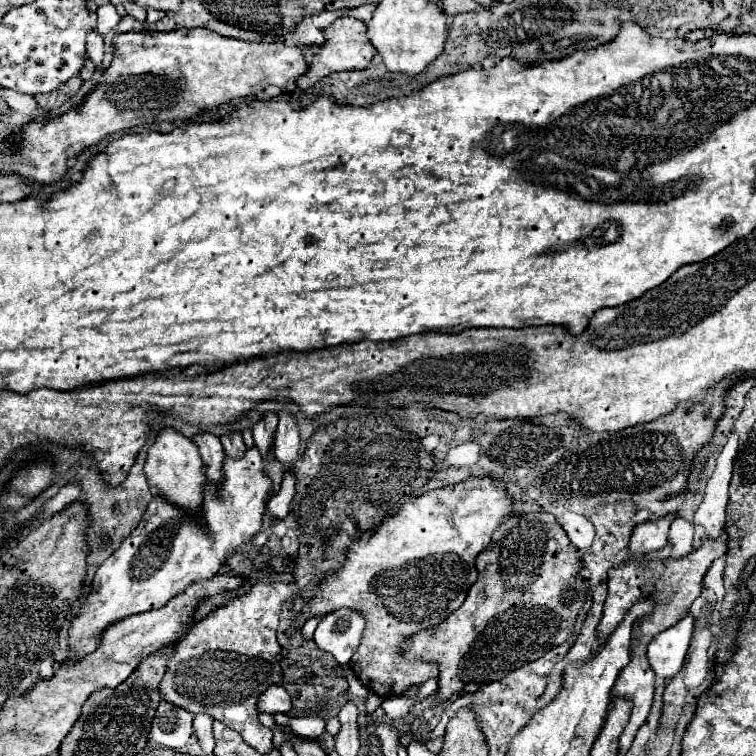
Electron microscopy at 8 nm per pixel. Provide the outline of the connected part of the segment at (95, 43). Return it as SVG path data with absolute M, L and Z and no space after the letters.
M95 31L91 32L91 34L87 36L86 49L87 55L95 66L100 65L104 56L104 43L103 39L97 35Z

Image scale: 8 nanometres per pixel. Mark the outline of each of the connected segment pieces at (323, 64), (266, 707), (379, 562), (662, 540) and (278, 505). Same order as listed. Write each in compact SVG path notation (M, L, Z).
M341 16L337 18L329 28L323 30L325 32L325 38L327 42L323 44L321 52L315 54L311 66L309 66L309 72L307 72L307 78L309 78L309 84L317 82L319 78L323 76L329 76L333 72L341 72L341 70L363 70L371 58L375 56L375 48L367 42L367 36L365 36L365 24L357 18L351 18L351 16Z
M271 686L269 690L265 690L265 694L261 694L259 702L257 702L259 712L269 712L269 714L289 714L291 712L291 698L285 692L283 686Z
M469 476L467 480L455 486L431 490L415 500L405 502L395 516L383 520L383 524L377 528L377 532L373 532L369 540L353 542L353 546L347 552L345 566L325 580L317 596L309 602L309 606L303 608L301 616L295 620L295 626L303 626L307 618L335 612L341 606L355 608L363 612L367 618L367 630L351 658L351 670L361 680L361 684L383 698L399 696L409 686L423 684L425 680L439 674L437 662L407 660L401 652L401 644L415 632L441 624L451 612L455 612L465 602L467 590L477 580L475 560L491 542L493 532L515 514L513 506L515 500L507 490L507 482L489 476Z
M673 516L659 518L655 522L647 520L639 526L635 526L629 546L627 546L629 552L635 556L635 554L649 554L649 552L657 552L657 550L665 548L671 520L673 520Z
M289 468L283 472L283 482L279 492L269 500L269 512L275 518L285 518L289 512L289 504L295 494L295 468Z

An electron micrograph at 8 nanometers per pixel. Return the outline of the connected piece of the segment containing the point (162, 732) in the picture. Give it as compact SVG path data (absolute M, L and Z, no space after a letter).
M161 702L153 724L151 724L151 740L165 748L183 748L193 736L193 714L185 708L179 708L171 702Z

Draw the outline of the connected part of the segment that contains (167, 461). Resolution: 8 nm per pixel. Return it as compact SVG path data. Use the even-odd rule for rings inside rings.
M163 426L155 438L155 442L151 444L149 452L147 452L147 460L145 460L145 474L149 478L149 484L155 484L161 492L161 496L167 496L169 502L173 504L181 504L183 510L195 514L201 506L201 484L205 482L205 474L203 474L203 460L199 456L197 444L183 436L181 432L177 432L175 428L167 428Z

